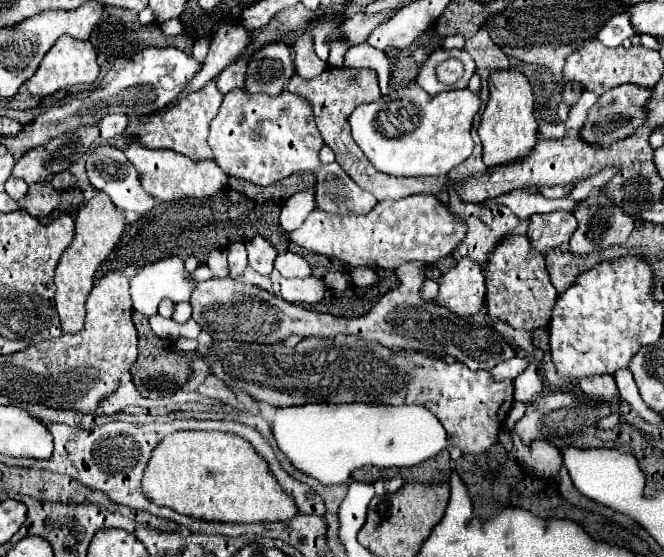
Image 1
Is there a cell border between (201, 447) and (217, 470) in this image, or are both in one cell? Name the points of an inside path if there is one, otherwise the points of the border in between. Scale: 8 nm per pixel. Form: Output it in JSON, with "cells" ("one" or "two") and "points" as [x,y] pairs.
{"cells":"one","points":[[206,459]]}

